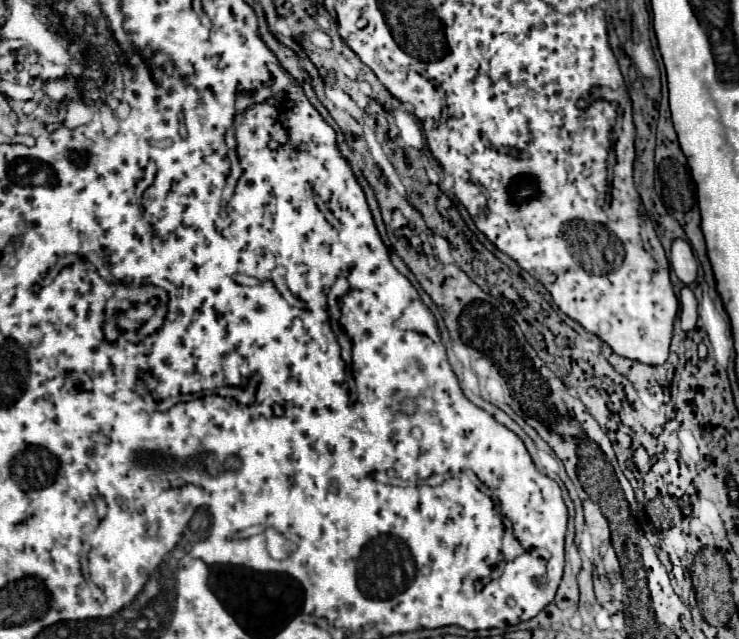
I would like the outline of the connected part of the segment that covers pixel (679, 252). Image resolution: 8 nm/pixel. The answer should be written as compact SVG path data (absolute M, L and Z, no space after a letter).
M676 239L670 249L670 267L680 281L692 285L698 273L698 263L692 253L692 247L686 239Z

